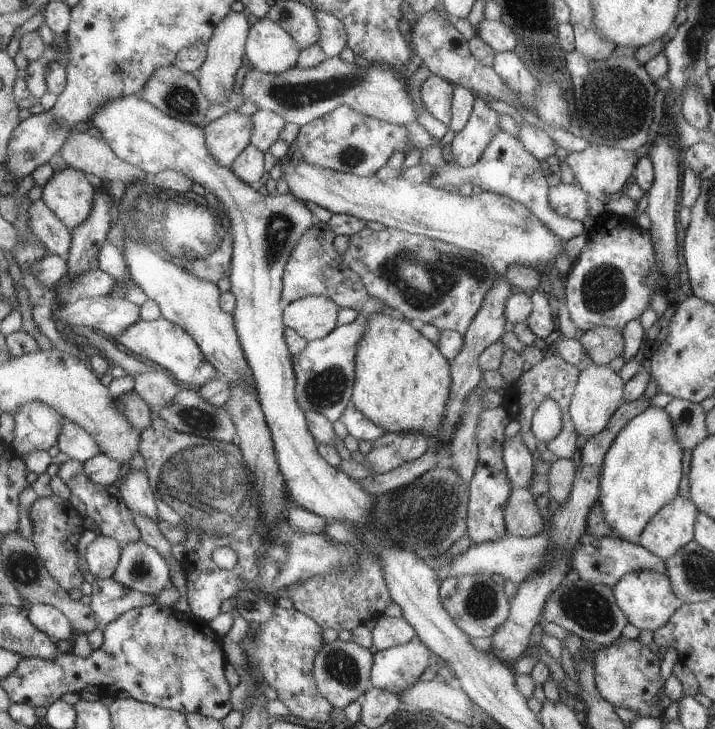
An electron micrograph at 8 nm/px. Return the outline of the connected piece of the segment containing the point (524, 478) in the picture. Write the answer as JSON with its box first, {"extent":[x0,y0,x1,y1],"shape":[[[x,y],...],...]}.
{"extent":[503,434,534,487],"shape":[[[521,434],[505,438],[503,444],[503,459],[508,478],[514,487],[526,487],[532,480],[534,455],[529,451]]]}

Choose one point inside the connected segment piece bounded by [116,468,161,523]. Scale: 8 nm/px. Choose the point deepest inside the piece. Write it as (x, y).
(135, 489)

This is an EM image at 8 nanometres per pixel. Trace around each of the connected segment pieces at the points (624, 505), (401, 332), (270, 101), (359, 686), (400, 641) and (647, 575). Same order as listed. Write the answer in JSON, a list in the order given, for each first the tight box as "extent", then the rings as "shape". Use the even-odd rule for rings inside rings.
[{"extent":[599,407,682,542],"shape":[[[648,407],[620,430],[604,459],[599,500],[616,537],[630,542],[640,538],[652,516],[678,496],[682,452],[674,423],[662,407]]]},{"extent":[351,314,451,439],"shape":[[[390,314],[367,317],[365,336],[357,346],[355,375],[351,402],[366,418],[386,433],[413,432],[436,439],[443,426],[445,406],[451,391],[451,365],[440,349],[428,340],[418,327],[406,318],[396,319]]]},{"extent":[241,57,418,127],"shape":[[[327,57],[316,66],[292,67],[283,73],[265,73],[252,68],[245,76],[241,93],[245,102],[252,102],[260,109],[271,110],[285,121],[294,122],[300,127],[332,112],[340,105],[349,106],[356,112],[385,123],[407,125],[418,122],[418,116],[405,75],[386,65],[346,62],[340,57]]]},{"extent":[313,641,373,708],"shape":[[[335,641],[324,643],[315,656],[313,677],[318,690],[334,707],[346,708],[348,704],[360,700],[363,694],[373,686],[371,683],[371,668],[373,654],[369,649],[358,646],[353,641]]]},{"extent":[372,615,416,651],"shape":[[[381,615],[372,632],[374,648],[378,651],[409,643],[416,638],[415,630],[403,616],[395,618]]]},{"extent":[612,569,682,630],"shape":[[[650,569],[625,574],[612,587],[618,606],[624,611],[630,623],[640,630],[658,630],[662,628],[680,606],[682,601],[674,594],[671,580],[666,573]]]}]

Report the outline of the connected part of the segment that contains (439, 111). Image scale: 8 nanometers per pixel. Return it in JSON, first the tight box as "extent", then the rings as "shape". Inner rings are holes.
{"extent":[421,74,453,126],"shape":[[[430,74],[421,88],[423,106],[440,122],[448,126],[451,121],[451,106],[453,103],[453,85],[441,76]]]}

